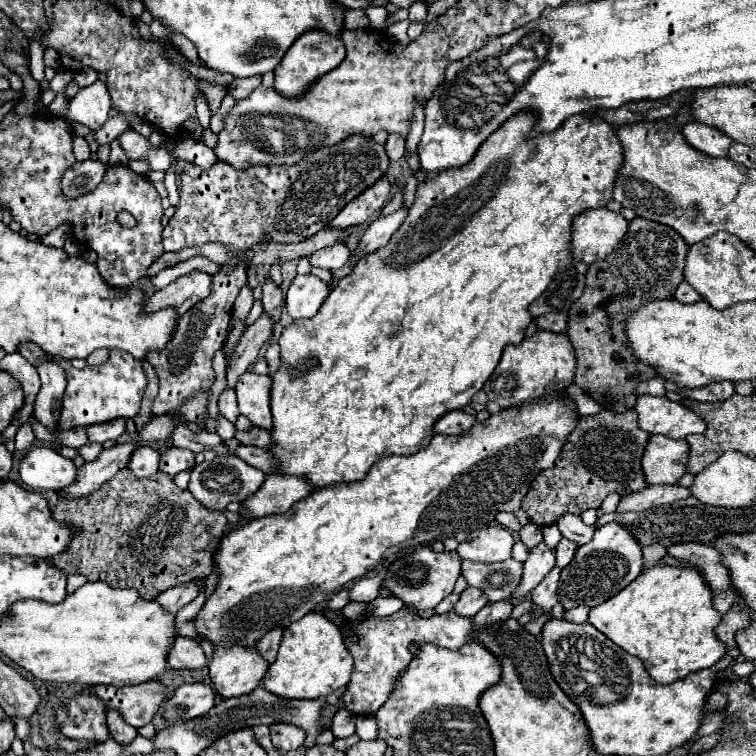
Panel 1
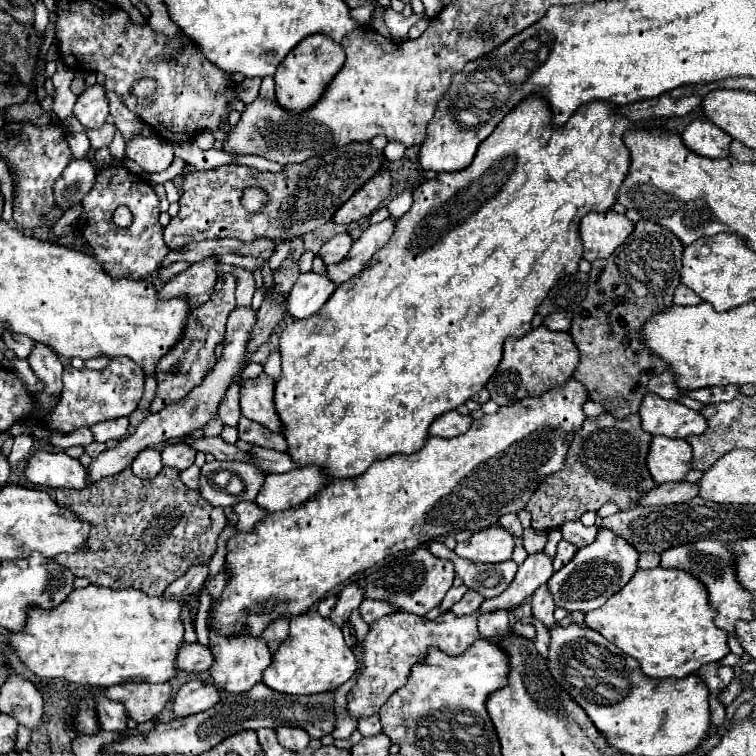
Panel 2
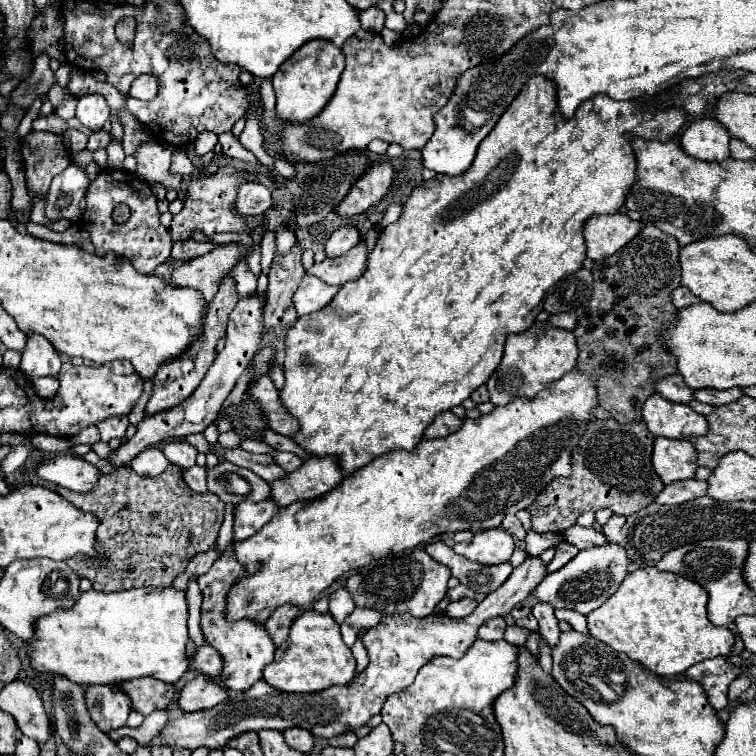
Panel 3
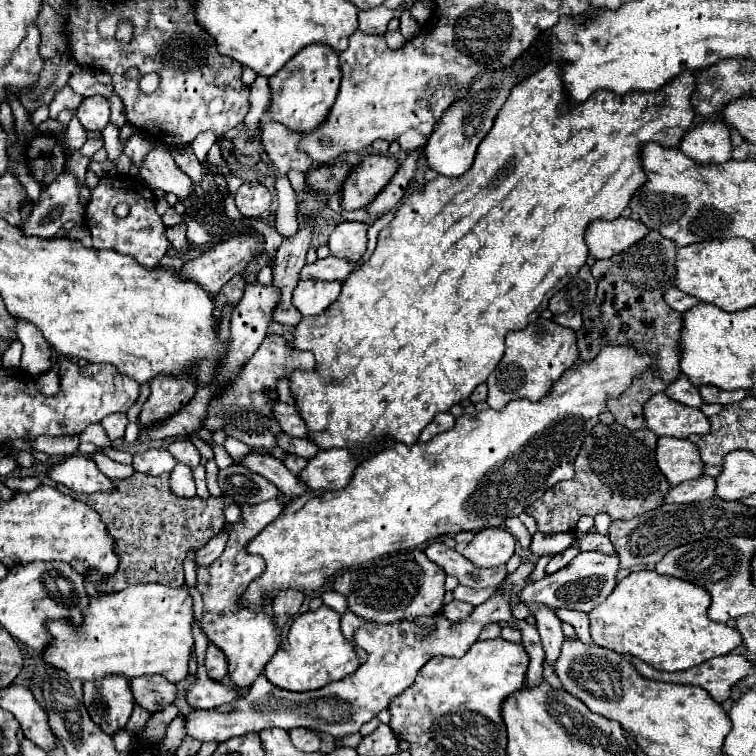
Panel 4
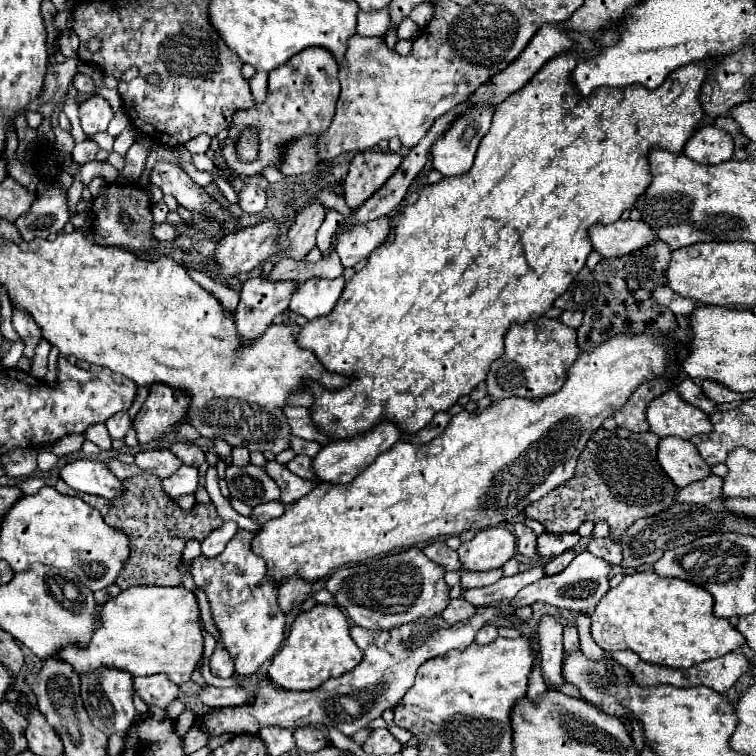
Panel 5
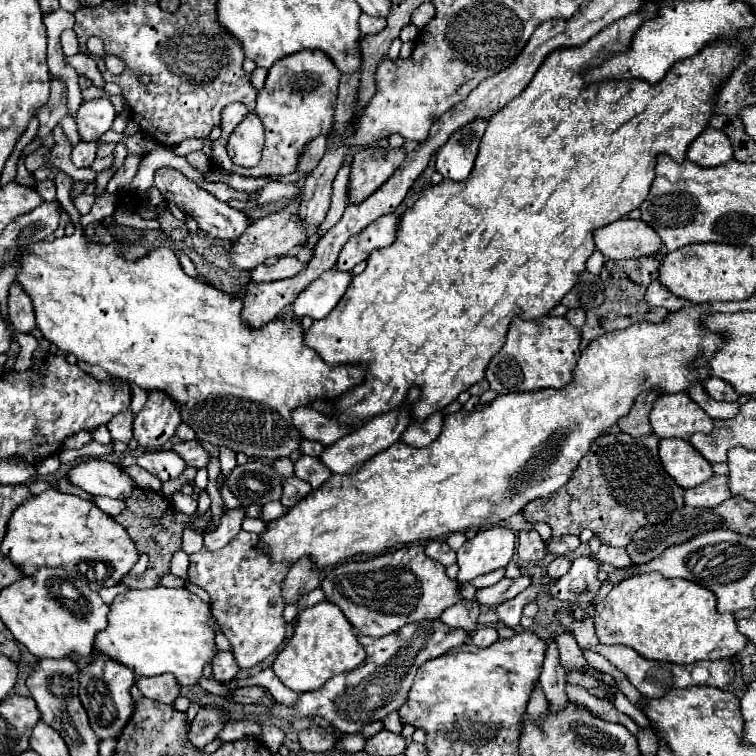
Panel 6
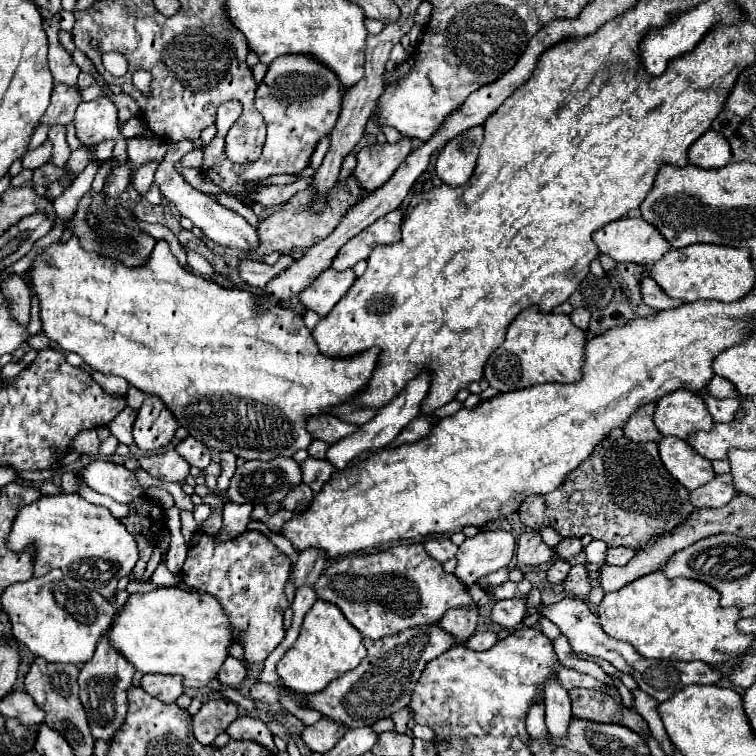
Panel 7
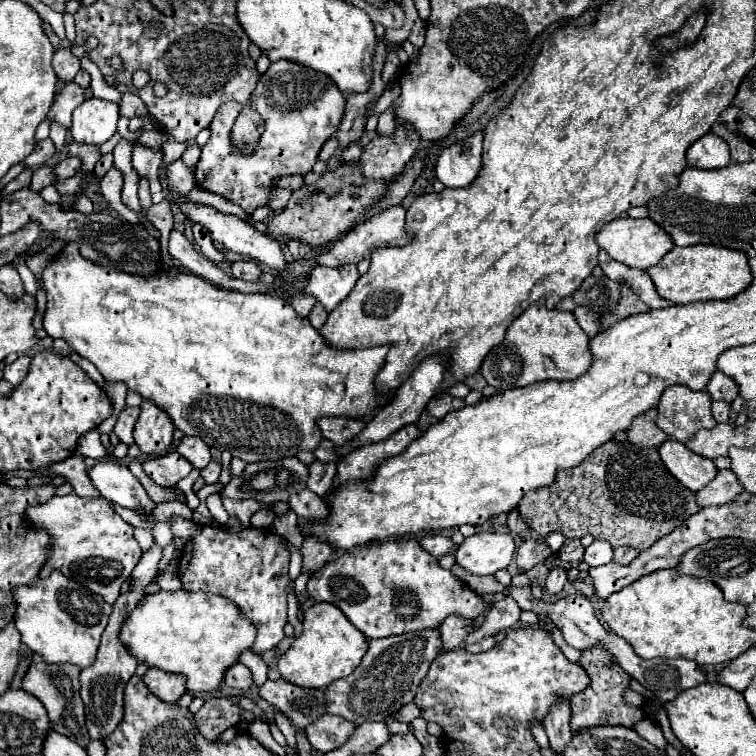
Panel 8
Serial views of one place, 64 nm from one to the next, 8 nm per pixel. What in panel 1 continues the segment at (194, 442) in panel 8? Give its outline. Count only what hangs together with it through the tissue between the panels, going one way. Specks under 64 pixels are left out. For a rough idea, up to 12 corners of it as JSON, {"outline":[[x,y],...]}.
{"outline":[[170,446],[160,470],[178,474],[194,466],[194,452]]}

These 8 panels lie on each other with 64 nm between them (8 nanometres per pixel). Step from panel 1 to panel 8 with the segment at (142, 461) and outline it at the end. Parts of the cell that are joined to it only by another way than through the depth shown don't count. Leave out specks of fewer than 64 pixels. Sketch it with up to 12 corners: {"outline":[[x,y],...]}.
{"outline":[[178,452],[146,460],[144,472],[158,486],[174,486],[192,464]]}

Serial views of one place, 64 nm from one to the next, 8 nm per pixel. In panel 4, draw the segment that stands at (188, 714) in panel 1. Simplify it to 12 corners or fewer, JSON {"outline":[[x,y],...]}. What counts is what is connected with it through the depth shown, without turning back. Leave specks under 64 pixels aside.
{"outline":[[194,622],[198,680],[190,686],[186,702],[206,710],[234,702],[232,686],[206,676],[204,658],[208,642]]}

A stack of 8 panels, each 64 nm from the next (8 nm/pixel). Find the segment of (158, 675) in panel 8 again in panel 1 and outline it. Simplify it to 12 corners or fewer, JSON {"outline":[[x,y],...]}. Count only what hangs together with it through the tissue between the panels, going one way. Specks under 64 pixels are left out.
{"outline":[[162,682],[94,686],[94,694],[134,726],[166,700]]}

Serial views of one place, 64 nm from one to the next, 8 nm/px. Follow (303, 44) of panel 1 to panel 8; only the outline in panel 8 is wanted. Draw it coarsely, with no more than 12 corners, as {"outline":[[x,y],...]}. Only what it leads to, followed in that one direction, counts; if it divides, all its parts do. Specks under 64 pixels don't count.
{"outline":[[278,60],[248,106],[264,132],[234,150],[220,106],[194,178],[266,206],[276,178],[308,174],[346,100],[328,76]]}

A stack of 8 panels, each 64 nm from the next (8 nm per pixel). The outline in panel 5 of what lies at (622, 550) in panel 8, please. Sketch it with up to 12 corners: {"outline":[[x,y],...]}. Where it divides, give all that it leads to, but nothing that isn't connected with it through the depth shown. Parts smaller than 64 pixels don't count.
{"outline":[[590,538],[588,552],[622,564],[622,546],[612,538]]}

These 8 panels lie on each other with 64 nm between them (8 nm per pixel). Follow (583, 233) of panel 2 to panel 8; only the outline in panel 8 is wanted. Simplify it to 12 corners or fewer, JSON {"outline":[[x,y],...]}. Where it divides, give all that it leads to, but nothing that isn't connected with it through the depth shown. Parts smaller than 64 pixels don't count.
{"outline":[[616,218],[598,246],[630,268],[650,268],[674,242],[650,218]]}

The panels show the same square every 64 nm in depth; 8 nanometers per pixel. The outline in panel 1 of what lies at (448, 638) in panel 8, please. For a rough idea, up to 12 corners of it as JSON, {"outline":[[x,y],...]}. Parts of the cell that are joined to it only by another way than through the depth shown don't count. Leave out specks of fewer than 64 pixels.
{"outline":[[466,588],[454,612],[472,618],[488,598],[478,588]]}

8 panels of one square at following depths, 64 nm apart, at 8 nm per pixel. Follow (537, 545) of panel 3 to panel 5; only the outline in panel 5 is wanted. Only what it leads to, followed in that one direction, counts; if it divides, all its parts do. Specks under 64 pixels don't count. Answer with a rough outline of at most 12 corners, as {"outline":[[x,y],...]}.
{"outline":[[578,534],[538,536],[540,556],[558,556],[578,544]]}

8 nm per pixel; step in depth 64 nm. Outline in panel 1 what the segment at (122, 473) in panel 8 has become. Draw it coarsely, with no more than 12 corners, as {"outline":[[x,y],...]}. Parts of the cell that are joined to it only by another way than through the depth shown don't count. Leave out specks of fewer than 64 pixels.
{"outline":[[48,446],[32,448],[20,478],[32,490],[68,488],[78,468]]}

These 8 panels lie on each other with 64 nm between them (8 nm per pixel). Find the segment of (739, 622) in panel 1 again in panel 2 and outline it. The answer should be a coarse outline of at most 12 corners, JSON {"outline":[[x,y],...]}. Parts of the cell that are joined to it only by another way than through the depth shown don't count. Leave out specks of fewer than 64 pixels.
{"outline":[[720,540],[666,550],[662,568],[698,578],[726,632],[754,618],[736,580],[736,554]]}

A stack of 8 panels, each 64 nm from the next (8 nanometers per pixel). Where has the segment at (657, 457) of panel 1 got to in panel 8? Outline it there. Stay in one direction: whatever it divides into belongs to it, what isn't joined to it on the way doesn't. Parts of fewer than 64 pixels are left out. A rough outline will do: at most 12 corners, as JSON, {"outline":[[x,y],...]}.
{"outline":[[676,440],[658,452],[666,468],[692,492],[718,472],[712,460]]}

